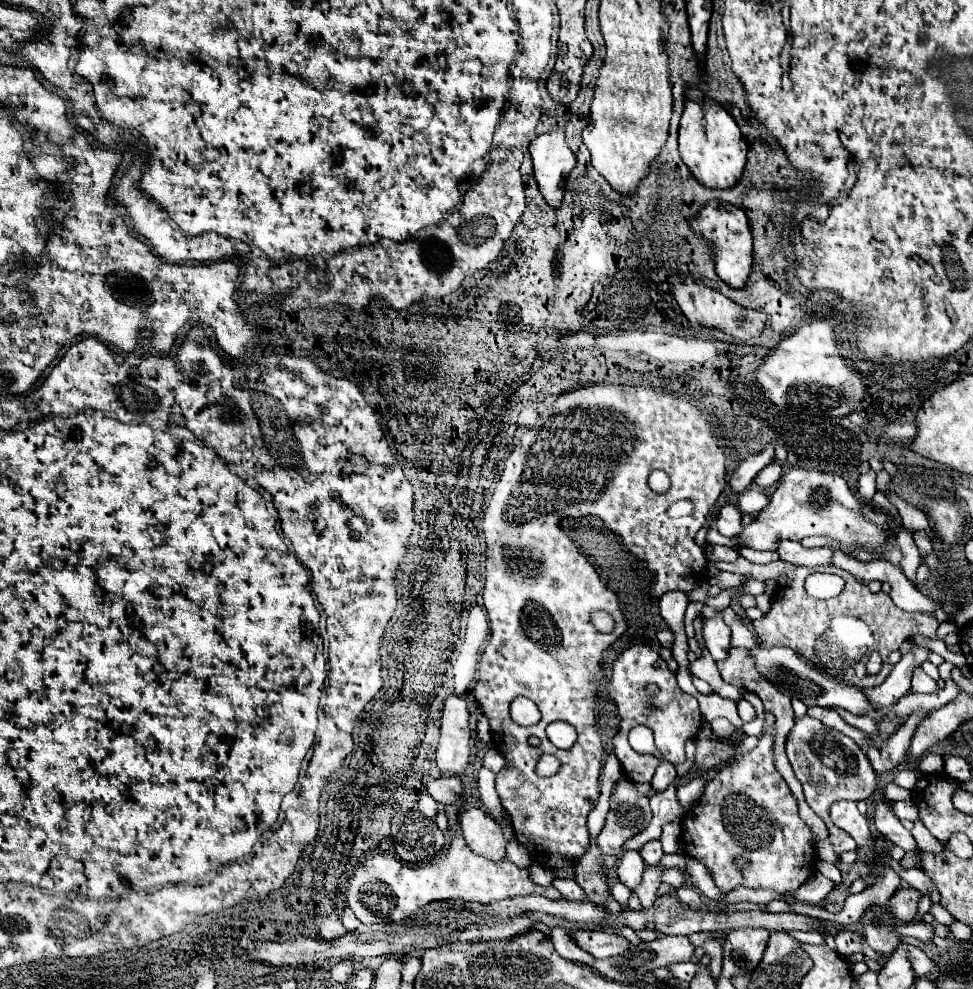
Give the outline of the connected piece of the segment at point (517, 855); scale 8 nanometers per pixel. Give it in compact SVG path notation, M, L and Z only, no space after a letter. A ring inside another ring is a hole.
M513 840L513 842L507 844L507 856L505 856L505 858L511 860L513 864L521 866L521 868L527 868L527 866L531 864L531 856L529 856L529 852L527 852L517 840Z

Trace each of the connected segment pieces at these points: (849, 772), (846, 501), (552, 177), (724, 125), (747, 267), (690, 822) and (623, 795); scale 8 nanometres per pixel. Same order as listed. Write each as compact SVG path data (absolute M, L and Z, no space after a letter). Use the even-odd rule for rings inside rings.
M803 716L803 718L795 720L795 726L787 736L787 758L795 770L795 776L803 784L807 804L827 824L829 840L833 842L833 848L837 850L837 854L843 854L847 850L857 850L855 840L847 832L841 832L839 828L831 828L829 806L835 800L855 800L857 802L857 800L867 800L873 794L873 790L877 786L875 770L871 768L863 750L845 734L841 734L833 728L827 728L823 722L811 718L811 716Z
M789 468L781 476L777 490L771 494L769 506L765 506L759 516L735 536L735 542L753 550L775 550L781 540L803 540L807 536L833 538L843 548L873 550L885 544L889 536L887 516L873 504L857 500L841 476L819 470Z
M565 130L539 134L531 144L535 180L547 204L557 208L563 198L563 184L575 168L575 154L565 142Z
M687 90L685 112L679 126L679 152L681 160L687 164L699 184L705 188L729 190L739 182L745 170L749 144L727 110L723 110L715 100L703 96L699 90Z
M713 200L701 210L697 220L693 220L693 230L697 234L703 234L705 240L711 242L715 250L717 276L731 288L745 288L749 274L753 270L753 236L745 212L727 202Z
M773 728L759 738L755 750L735 764L721 768L709 780L701 800L685 814L681 824L681 846L685 854L709 868L723 894L735 886L767 888L777 894L787 894L795 892L815 872L813 832L799 818L797 800L775 768ZM739 854L751 860L745 872L739 872L733 864L733 858Z
M621 778L619 788L611 796L611 810L605 826L597 836L597 848L603 854L619 854L621 846L647 828L651 822L649 798L639 794L631 780Z

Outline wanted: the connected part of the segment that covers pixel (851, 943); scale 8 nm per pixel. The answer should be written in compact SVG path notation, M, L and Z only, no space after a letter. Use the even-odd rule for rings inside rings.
M839 930L835 934L835 944L837 944L837 952L841 956L849 956L849 954L855 954L855 952L863 952L863 955L871 960L878 962L881 969L885 966L888 959L878 955L867 944L861 944L863 936L859 932L853 932L853 930Z

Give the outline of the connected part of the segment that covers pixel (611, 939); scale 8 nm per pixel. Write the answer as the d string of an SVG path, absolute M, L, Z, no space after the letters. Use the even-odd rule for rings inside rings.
M589 930L573 932L573 940L577 944L581 944L581 948L585 948L587 952L591 952L595 958L617 956L617 954L627 952L631 948L631 944L627 942L627 938L623 938L619 934L609 934L605 930L599 930L599 932L589 932Z

